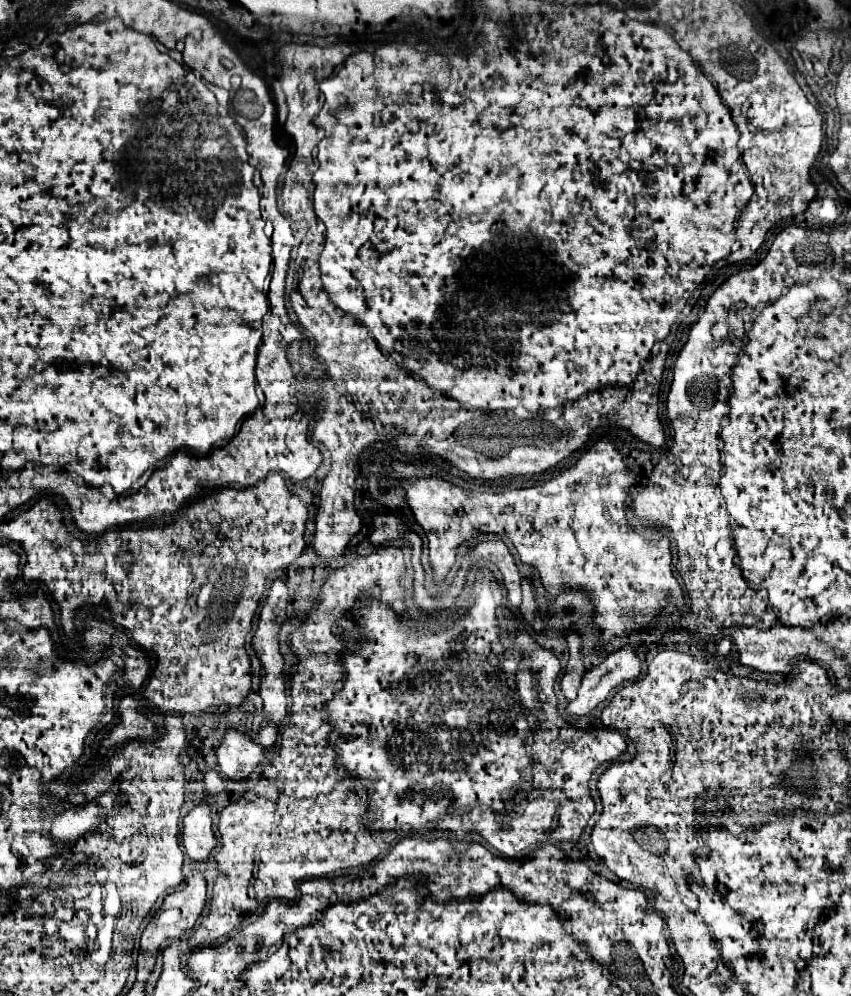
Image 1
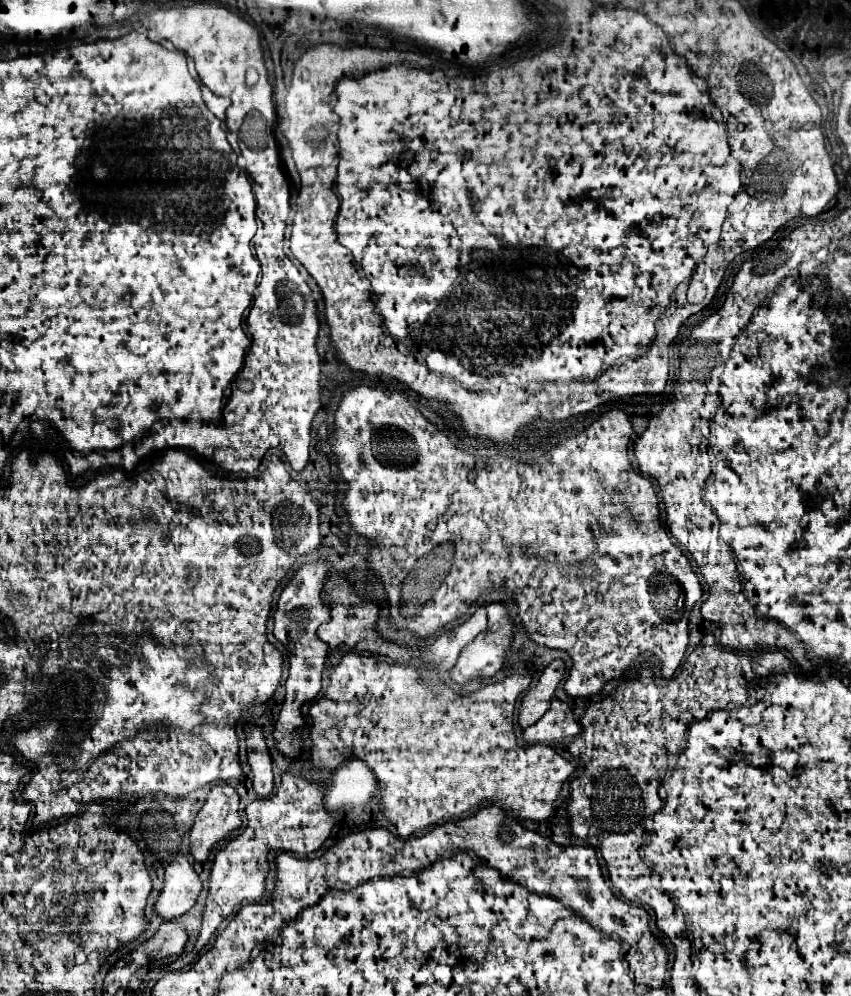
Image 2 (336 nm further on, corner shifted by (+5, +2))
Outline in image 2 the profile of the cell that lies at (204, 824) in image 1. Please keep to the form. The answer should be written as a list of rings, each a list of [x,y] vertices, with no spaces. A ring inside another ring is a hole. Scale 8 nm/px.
[[[177,854],[175,860],[165,868],[165,886],[155,902],[155,912],[163,920],[175,920],[189,912],[201,892],[201,880],[193,868],[193,862]]]

